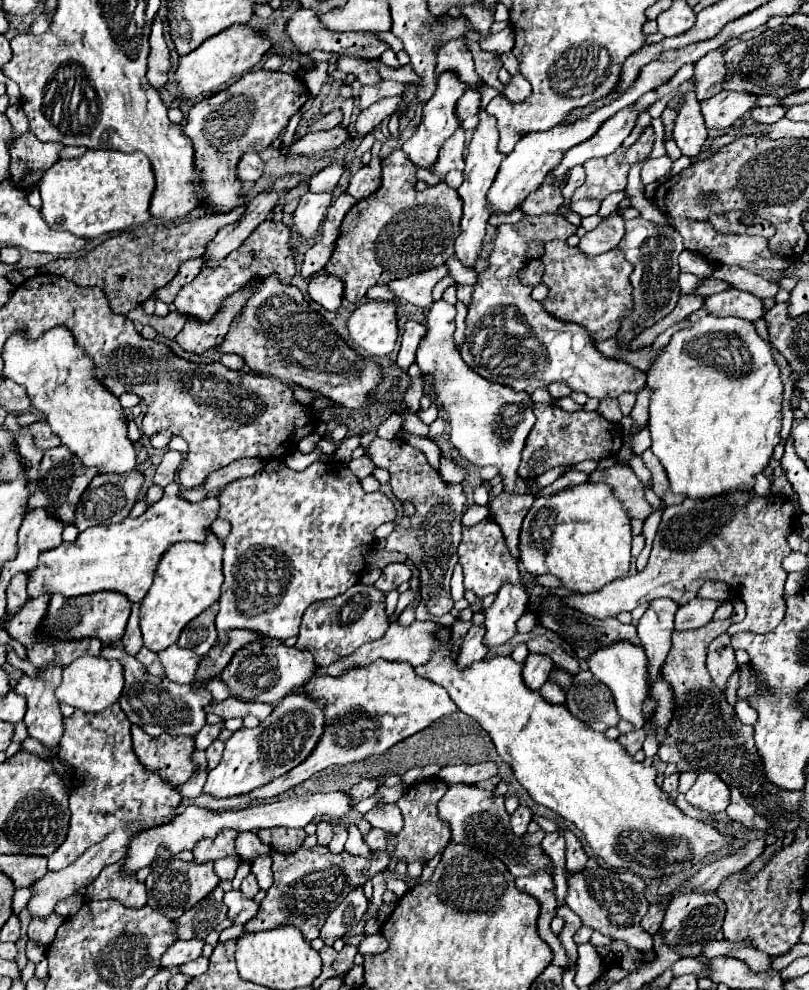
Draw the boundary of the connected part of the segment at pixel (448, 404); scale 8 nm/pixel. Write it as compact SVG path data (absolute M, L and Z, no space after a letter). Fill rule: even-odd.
M444 300L432 304L426 316L426 334L416 352L416 364L422 376L430 380L436 404L446 412L450 424L450 442L460 456L474 466L496 466L502 476L504 494L514 494L518 482L518 464L524 440L532 430L536 416L532 412L532 398L528 392L516 392L510 386L488 382L476 374L458 354L454 344L454 316L456 308ZM512 406L512 414L506 408Z

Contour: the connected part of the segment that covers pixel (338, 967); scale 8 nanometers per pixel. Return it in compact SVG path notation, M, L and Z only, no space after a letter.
M344 946L344 948L338 952L332 968L334 968L338 974L348 972L348 970L354 966L354 956L356 956L356 952L358 952L358 950L356 950L354 946Z

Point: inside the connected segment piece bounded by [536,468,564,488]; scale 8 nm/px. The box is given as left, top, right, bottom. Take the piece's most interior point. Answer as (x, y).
(548, 477)

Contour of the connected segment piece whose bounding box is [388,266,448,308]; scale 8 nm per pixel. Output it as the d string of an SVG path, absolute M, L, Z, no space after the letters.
M440 266L436 270L426 270L426 272L412 274L408 278L392 280L388 288L394 294L394 298L410 302L420 308L428 308L432 304L432 288L444 276L448 276L448 268Z

